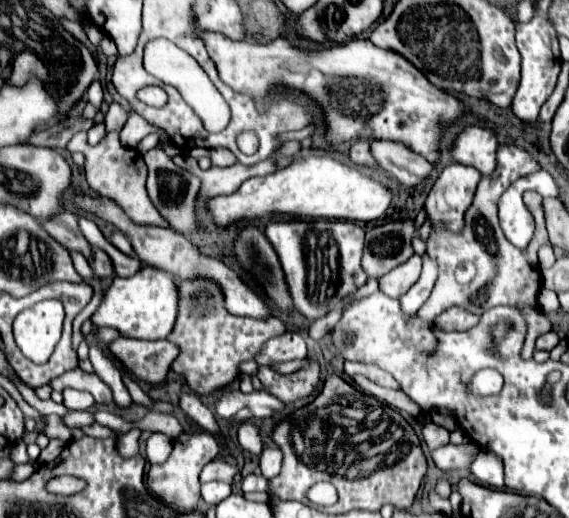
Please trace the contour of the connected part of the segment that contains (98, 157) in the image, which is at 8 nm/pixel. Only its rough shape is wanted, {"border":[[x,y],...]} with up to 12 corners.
{"border":[[77,132],[69,152],[85,156],[91,190],[133,222],[169,226],[147,198],[143,156],[118,132],[89,146]]}

